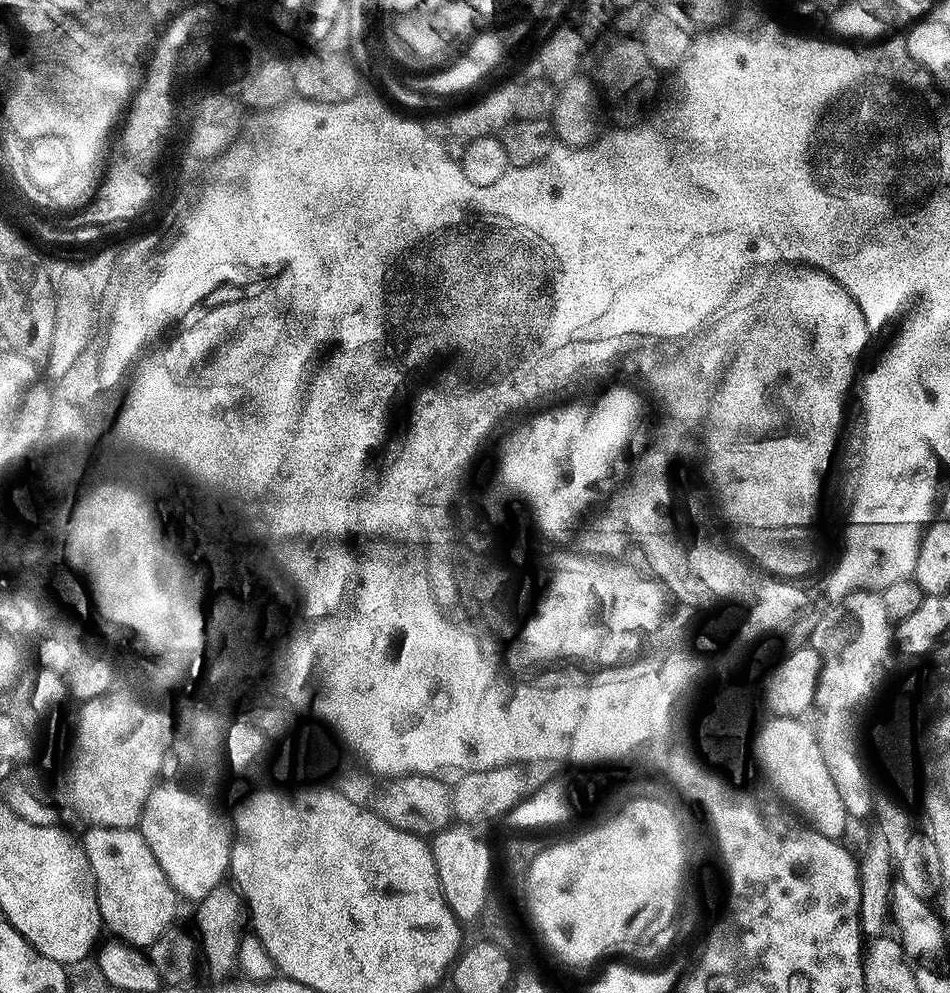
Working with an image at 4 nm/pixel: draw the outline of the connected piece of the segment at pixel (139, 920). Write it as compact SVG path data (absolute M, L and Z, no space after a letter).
M96 826L86 836L88 860L96 877L100 897L100 914L105 925L117 932L121 941L147 950L153 942L173 931L176 911L182 905L181 897L168 880L156 857L155 847L143 831L122 830Z

